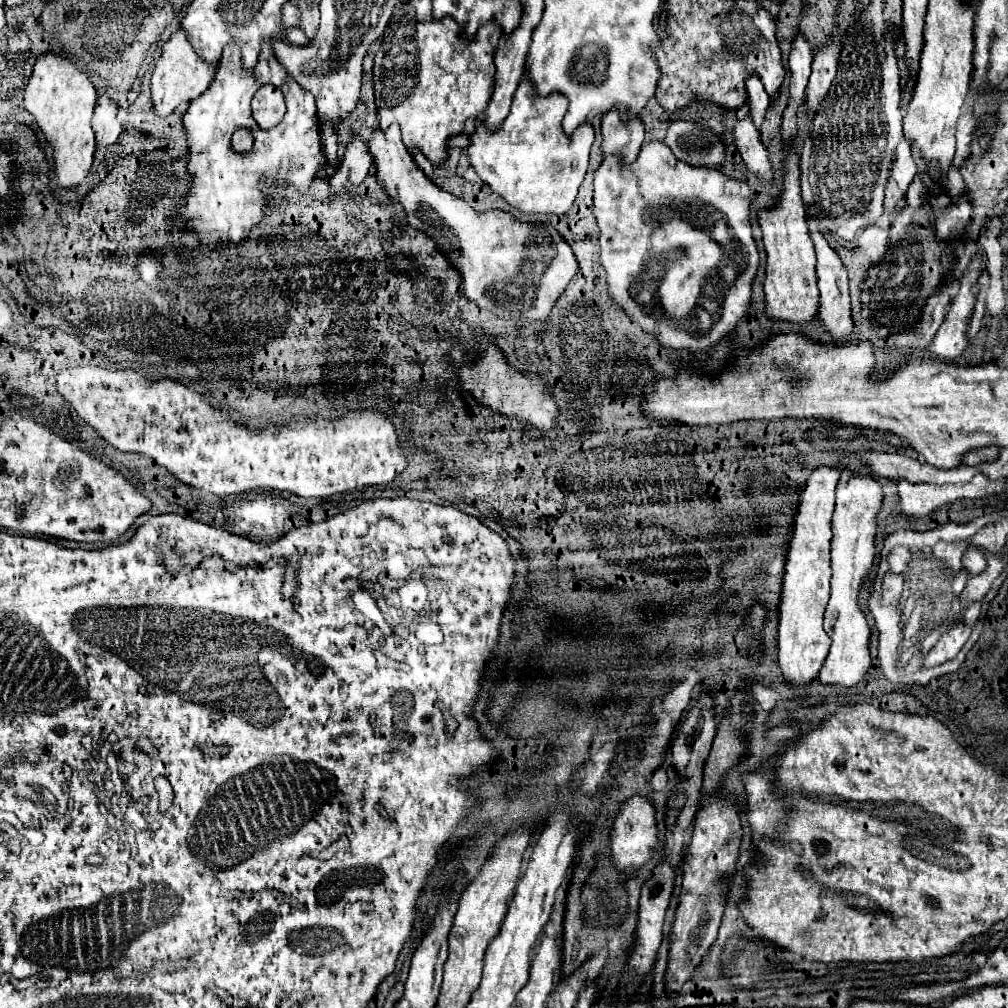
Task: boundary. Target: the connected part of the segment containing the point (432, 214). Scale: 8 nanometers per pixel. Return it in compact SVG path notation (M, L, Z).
M391 124L387 130L377 128L369 140L369 150L375 158L377 178L379 182L383 182L387 194L405 206L407 222L413 228L425 232L429 238L435 240L441 254L461 274L465 296L471 302L475 302L479 308L485 308L489 312L495 312L503 318L513 318L513 320L519 320L519 318L521 320L545 320L549 316L553 304L563 294L563 290L573 280L579 268L569 244L555 232L551 224L525 224L525 222L515 220L513 214L507 214L501 210L489 210L489 212L477 214L473 208L469 208L467 202L435 186L415 166L413 156L403 146L399 124Z

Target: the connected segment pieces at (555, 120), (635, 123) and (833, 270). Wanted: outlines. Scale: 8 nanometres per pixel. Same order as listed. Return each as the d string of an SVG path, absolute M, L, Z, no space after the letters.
M521 78L509 116L495 130L479 124L473 134L469 134L469 162L479 174L479 178L497 192L509 206L521 212L543 212L543 214L565 214L577 190L587 174L589 152L595 140L595 130L589 122L575 128L571 136L563 132L561 120L567 114L569 100L553 92L549 96L539 96L527 80Z
M613 108L603 116L601 124L601 134L603 134L603 150L607 154L621 154L623 162L633 162L641 150L643 136L645 136L645 126L643 120L631 118L623 122L619 118L619 112Z
M809 218L809 230L811 230L811 238L815 244L815 252L817 252L817 286L819 286L819 296L821 296L821 306L819 306L819 316L825 324L825 328L829 330L829 334L839 340L851 334L853 330L853 320L851 320L851 304L849 304L849 286L847 286L847 270L843 266L843 262L839 260L837 252L827 244L827 240L823 238L823 234L819 234L817 230L817 222L813 218Z

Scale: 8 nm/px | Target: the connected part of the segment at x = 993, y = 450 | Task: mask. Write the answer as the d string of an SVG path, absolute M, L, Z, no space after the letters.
M987 446L987 448L975 448L963 454L963 464L981 464L981 462L991 462L995 456L999 456L997 446Z

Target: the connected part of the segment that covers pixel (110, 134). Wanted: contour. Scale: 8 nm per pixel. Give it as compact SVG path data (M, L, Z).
M107 94L99 98L97 108L95 108L95 116L93 116L93 128L97 134L99 148L115 144L119 134L123 132L119 120L117 120L117 112L119 112L119 106L115 100L111 100Z

